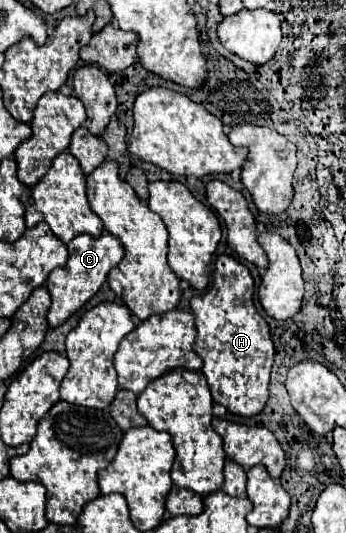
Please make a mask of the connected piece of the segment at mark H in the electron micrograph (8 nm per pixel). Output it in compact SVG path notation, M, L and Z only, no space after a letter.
M219 256L213 282L205 294L191 300L195 314L197 342L195 352L203 360L203 374L209 382L213 402L223 404L231 414L255 416L269 398L269 374L273 366L273 340L269 326L253 304L253 278L241 262L231 256Z

